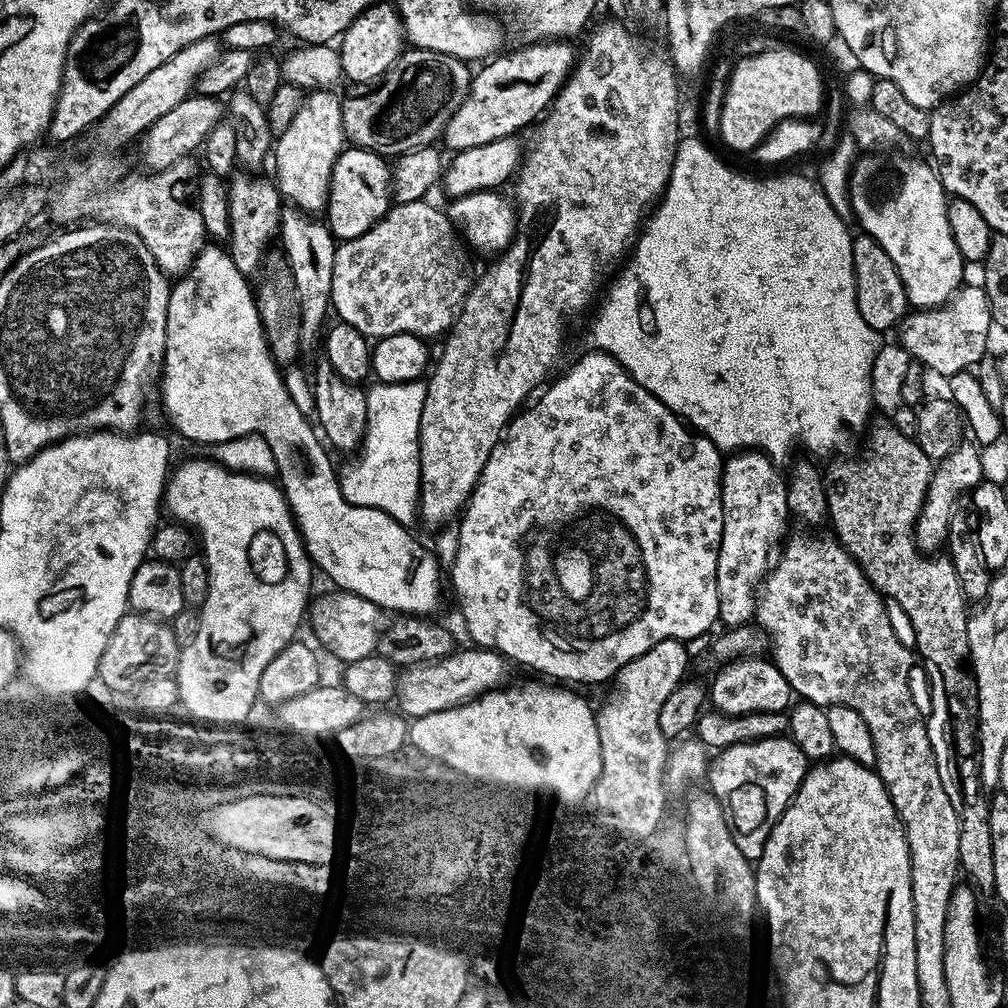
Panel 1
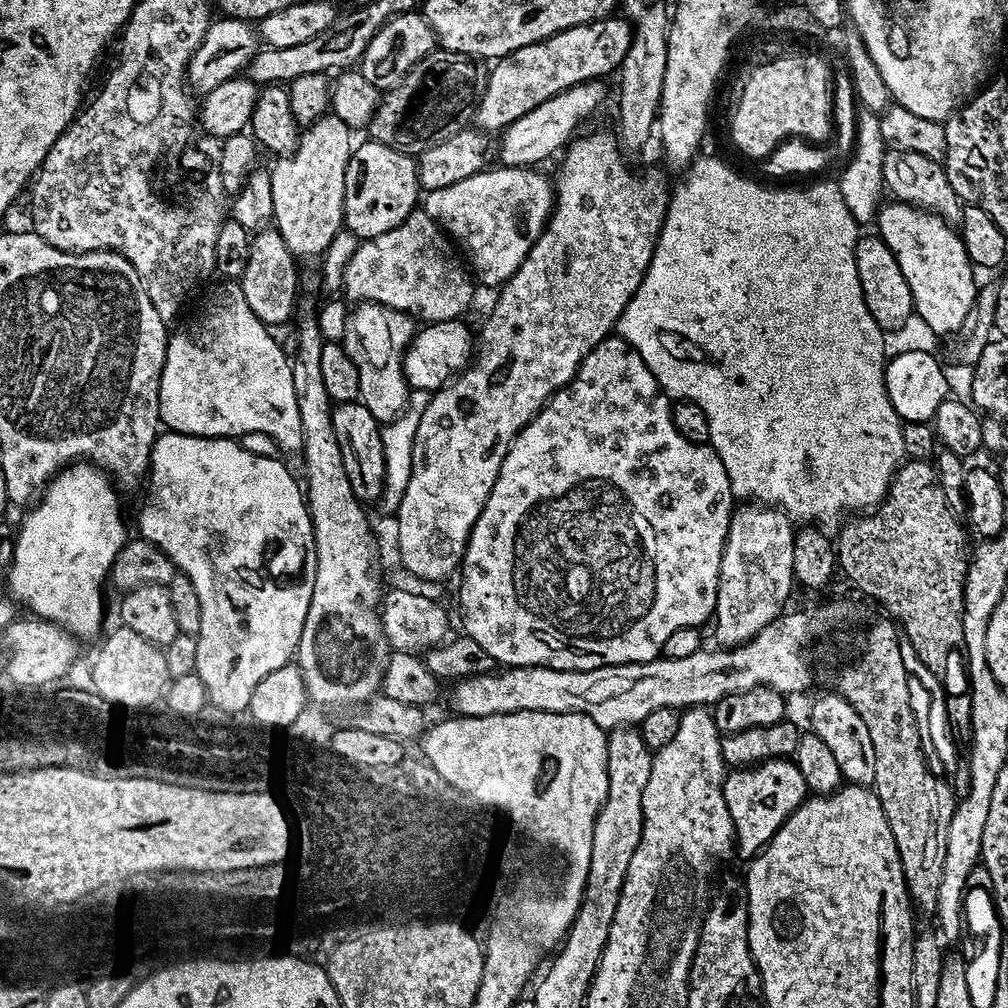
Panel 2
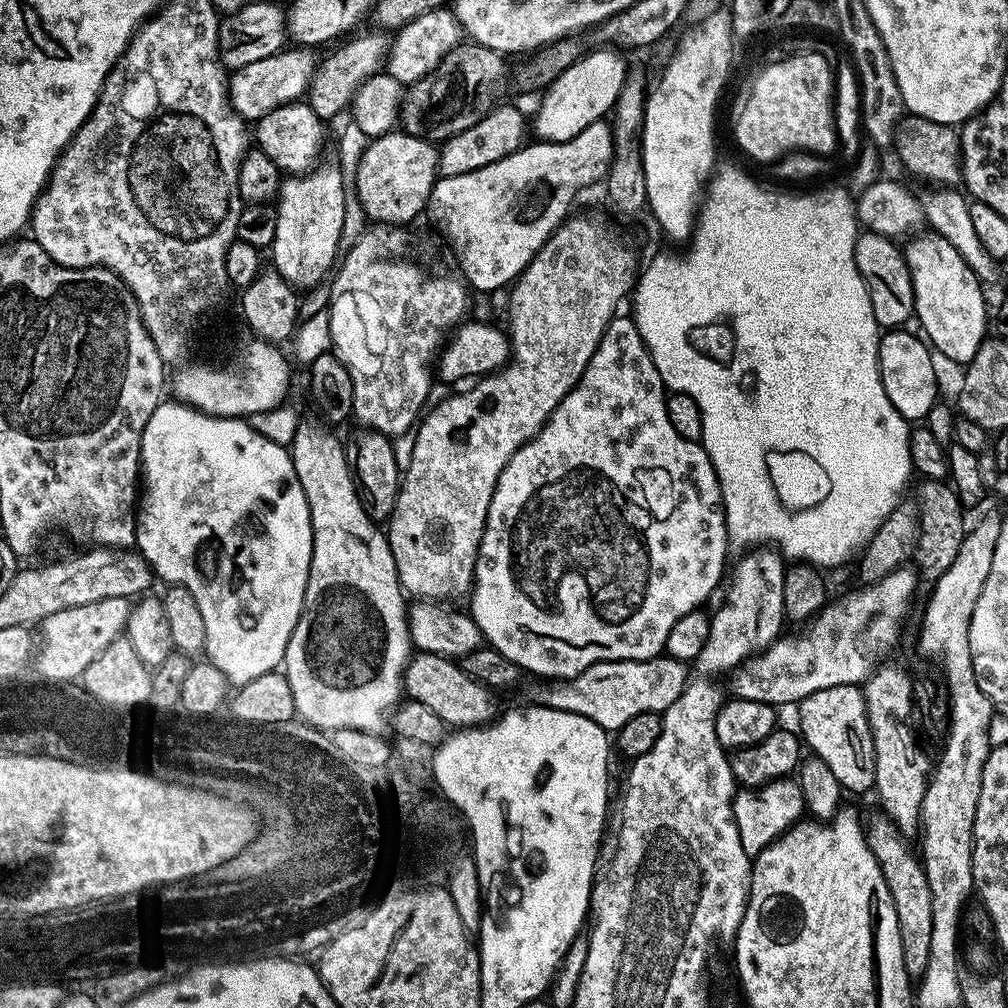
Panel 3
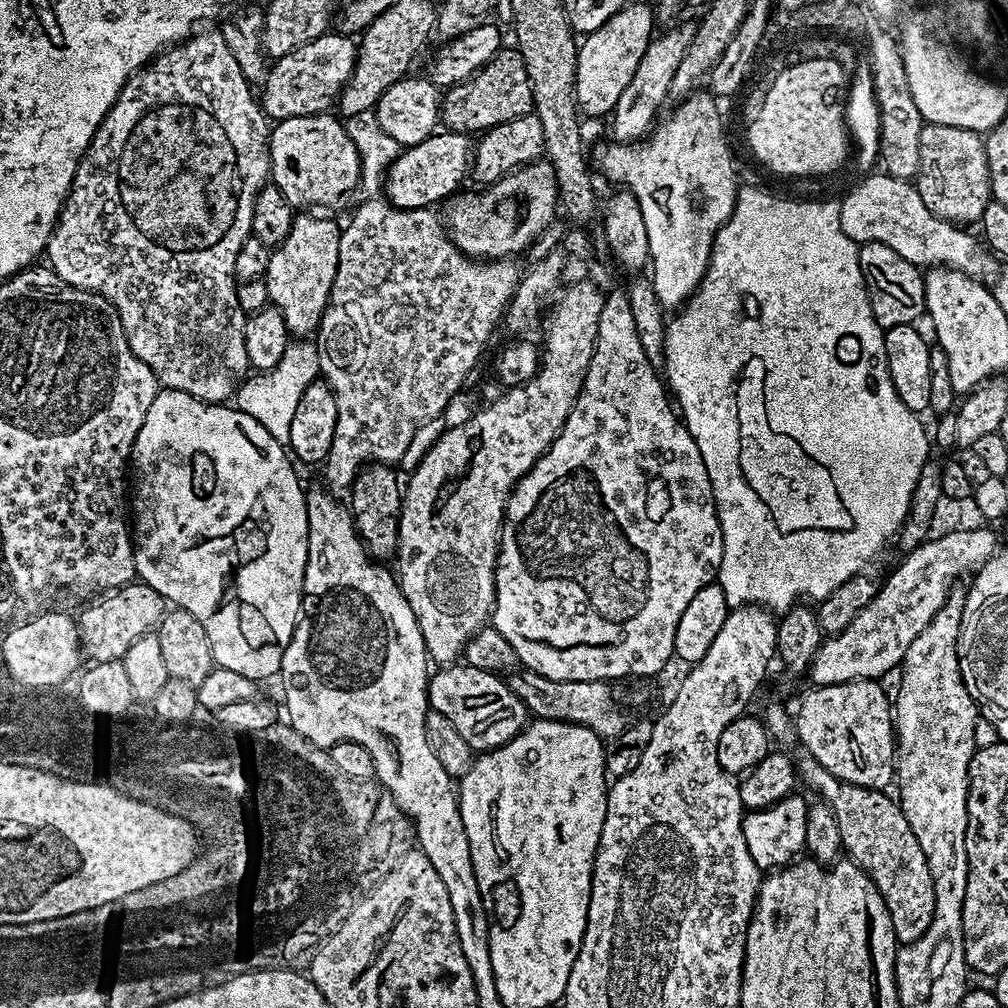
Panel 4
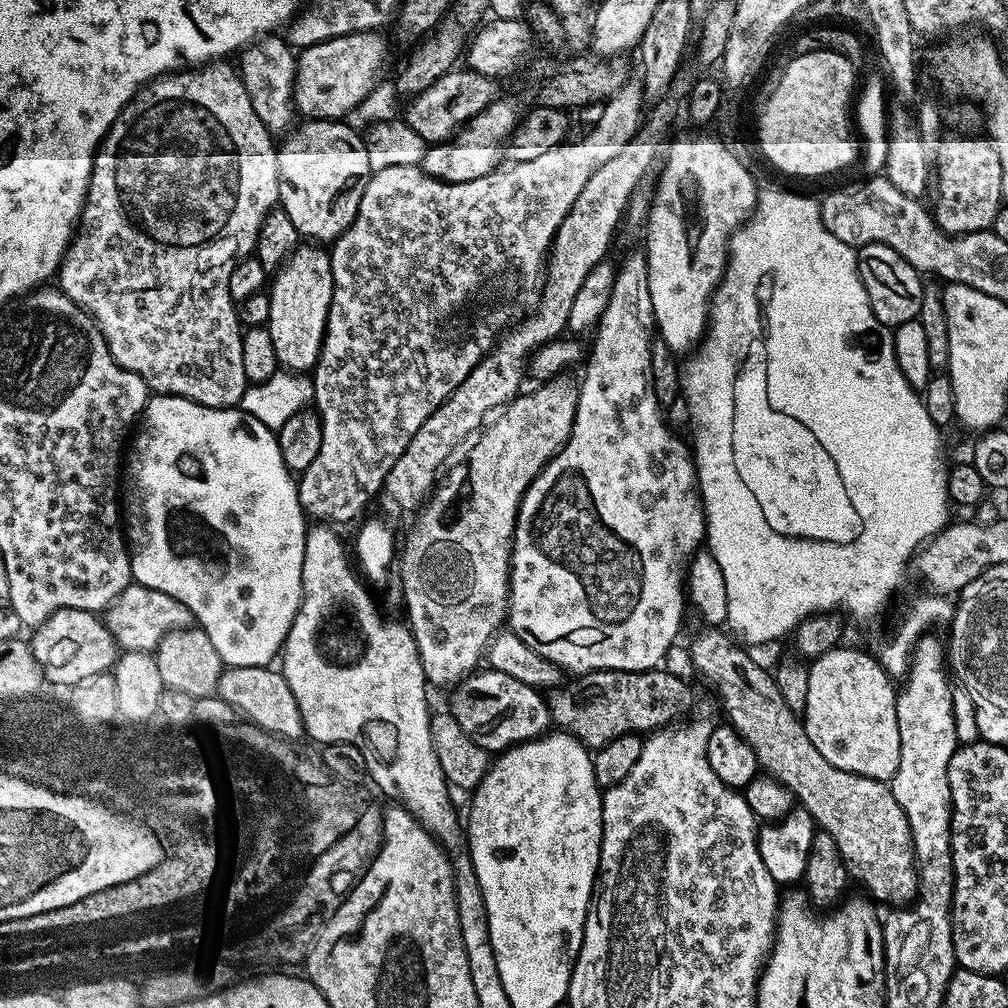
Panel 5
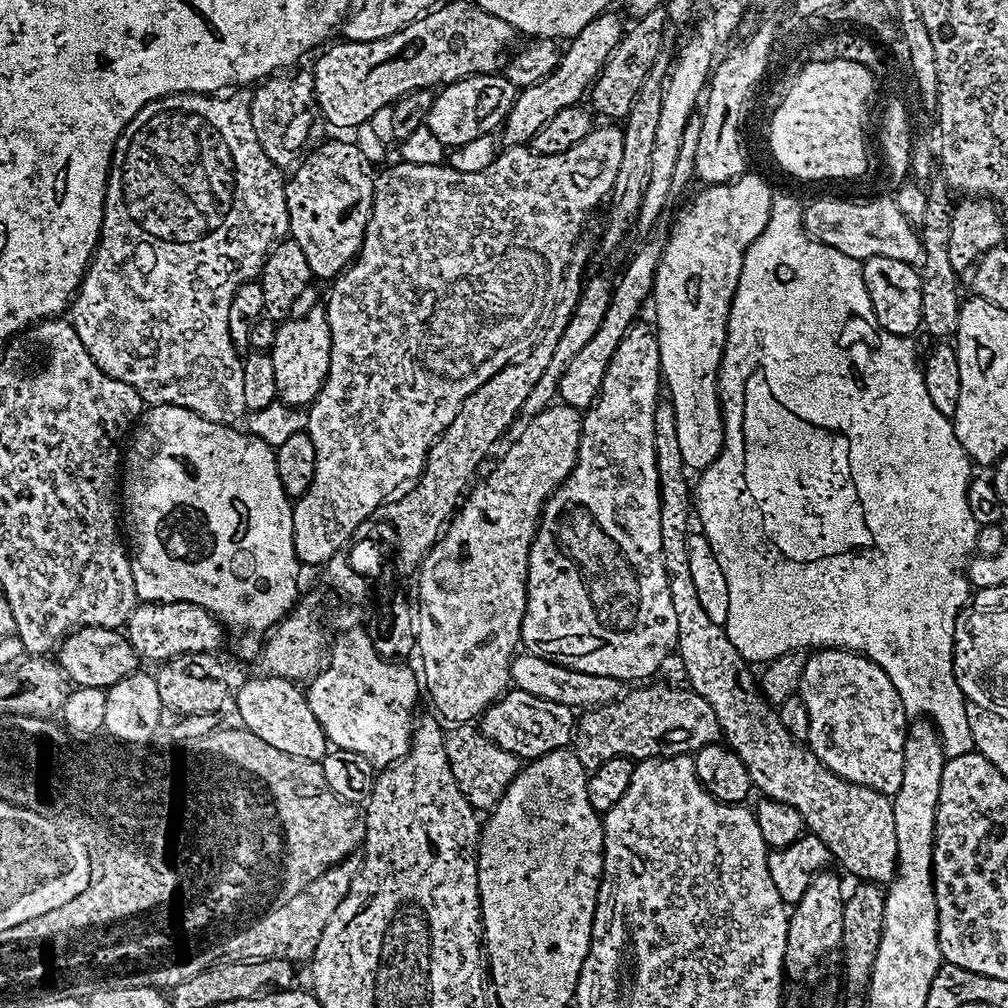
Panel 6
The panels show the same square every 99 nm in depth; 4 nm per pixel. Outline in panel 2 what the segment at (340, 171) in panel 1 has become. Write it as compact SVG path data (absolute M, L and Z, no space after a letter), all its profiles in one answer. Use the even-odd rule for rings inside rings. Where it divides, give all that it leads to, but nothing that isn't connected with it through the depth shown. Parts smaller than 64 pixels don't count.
M371 138L365 140L365 144L357 143L353 147L352 156L348 159L346 174L344 175L343 227L353 232L360 240L369 240L401 224L417 207L418 197L422 192L416 177L415 159L407 151L391 148Z

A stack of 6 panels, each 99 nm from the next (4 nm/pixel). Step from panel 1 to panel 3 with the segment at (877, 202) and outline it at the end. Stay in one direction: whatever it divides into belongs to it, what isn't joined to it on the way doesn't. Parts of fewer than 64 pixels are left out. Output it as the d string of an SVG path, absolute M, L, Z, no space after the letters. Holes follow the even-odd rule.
M916 234L903 249L904 260L912 272L912 289L916 295L915 319L924 327L923 335L933 348L942 350L954 362L967 366L986 341L988 304L979 277L946 238Z

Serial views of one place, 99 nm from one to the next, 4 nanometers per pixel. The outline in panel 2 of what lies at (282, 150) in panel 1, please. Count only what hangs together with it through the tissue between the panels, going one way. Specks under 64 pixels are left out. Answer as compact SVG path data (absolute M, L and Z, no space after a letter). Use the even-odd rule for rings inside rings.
M334 114L319 116L313 124L307 125L299 133L298 143L291 152L281 155L276 165L271 165L272 181L270 190L274 190L274 210L272 220L274 227L282 234L286 246L293 256L319 257L331 244L331 240L342 229L344 223L344 175L348 159L354 147L353 133Z

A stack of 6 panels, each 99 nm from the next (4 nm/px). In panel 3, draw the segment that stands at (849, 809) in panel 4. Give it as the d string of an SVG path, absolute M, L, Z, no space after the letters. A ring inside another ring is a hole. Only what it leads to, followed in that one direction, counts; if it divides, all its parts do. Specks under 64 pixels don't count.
M877 812L869 821L867 819L865 836L875 860L879 863L879 868L886 878L887 889L891 892L891 900L894 902L895 913L898 916L899 936L902 938L903 965L909 979L919 980L924 976L929 964L930 941L933 934L933 892L928 884L927 874L921 859L912 852L907 837L903 836L891 819L882 812Z

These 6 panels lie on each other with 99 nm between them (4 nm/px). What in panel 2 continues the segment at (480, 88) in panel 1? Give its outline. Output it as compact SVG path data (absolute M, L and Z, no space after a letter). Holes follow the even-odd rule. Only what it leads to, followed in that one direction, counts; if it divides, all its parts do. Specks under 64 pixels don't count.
M600 17L590 23L575 24L545 40L499 57L491 65L493 68L488 80L486 76L483 81L474 109L475 127L490 134L499 133L550 97L576 84L617 71L632 41L632 28L625 17L614 17Z

